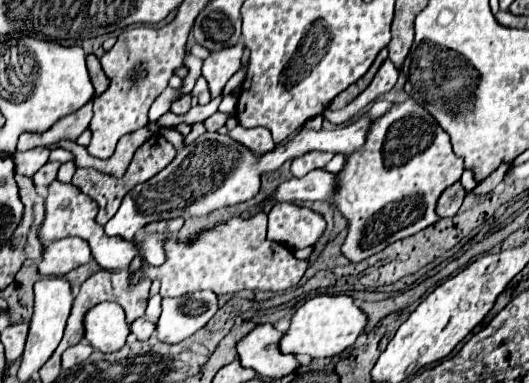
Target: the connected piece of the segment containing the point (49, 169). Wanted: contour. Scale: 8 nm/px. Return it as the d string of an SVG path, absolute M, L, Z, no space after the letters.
M45 163L45 165L33 175L33 183L35 183L37 193L39 193L41 197L47 195L47 185L55 179L57 169L59 169L59 163Z

